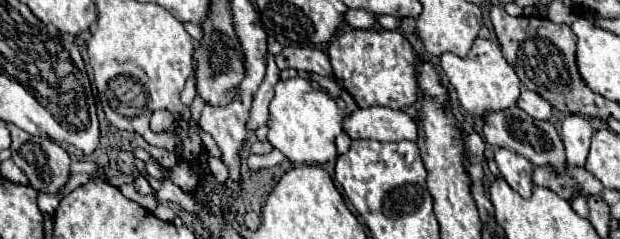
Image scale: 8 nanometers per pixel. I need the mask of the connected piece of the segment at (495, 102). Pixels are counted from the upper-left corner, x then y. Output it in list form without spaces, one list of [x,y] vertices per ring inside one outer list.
[[[477,37],[467,57],[459,57],[455,53],[441,55],[441,69],[447,73],[451,85],[455,87],[463,109],[471,115],[483,115],[485,111],[499,111],[507,107],[515,107],[517,97],[521,93],[521,81],[513,67],[505,61],[499,43],[491,39]]]

